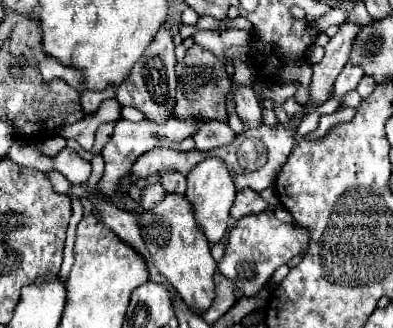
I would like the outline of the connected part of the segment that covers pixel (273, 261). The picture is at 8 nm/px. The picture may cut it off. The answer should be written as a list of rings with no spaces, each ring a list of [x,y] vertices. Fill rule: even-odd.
[[[270,209],[260,215],[248,215],[244,219],[236,221],[236,225],[232,227],[230,237],[228,237],[226,255],[218,263],[218,269],[224,277],[228,277],[232,281],[238,279],[236,289],[244,297],[254,297],[264,289],[264,285],[270,281],[272,273],[280,265],[288,263],[296,255],[306,253],[308,239],[310,239],[310,233],[306,227],[300,227],[296,223],[278,221]],[[240,269],[244,269],[244,271],[240,271]]]

